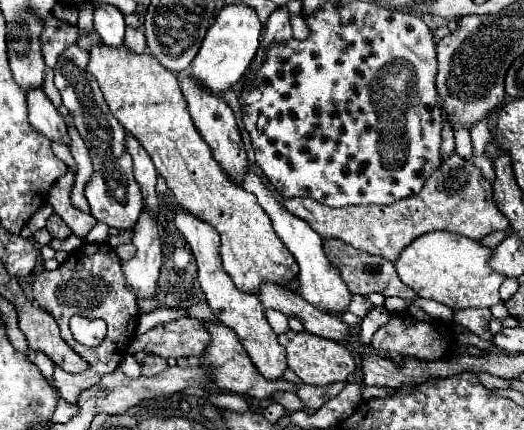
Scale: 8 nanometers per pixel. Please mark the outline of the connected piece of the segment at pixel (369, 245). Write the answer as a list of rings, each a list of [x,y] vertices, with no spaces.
[[[452,154],[446,158],[440,168],[426,180],[420,194],[398,200],[388,206],[344,206],[328,208],[316,200],[288,198],[284,208],[304,222],[308,222],[322,238],[338,238],[346,244],[352,244],[358,250],[368,254],[378,254],[396,262],[400,252],[418,236],[434,230],[448,230],[472,240],[482,240],[494,230],[508,230],[508,220],[500,214],[492,200],[492,184],[482,176],[482,172],[460,156]]]

